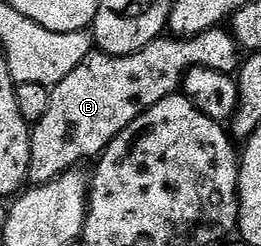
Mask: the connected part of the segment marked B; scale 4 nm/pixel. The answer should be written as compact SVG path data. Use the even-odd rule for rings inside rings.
M215 28L191 38L163 36L134 54L91 52L73 72L68 72L64 80L52 87L48 112L44 112L40 121L33 123L30 132L29 181L34 184L51 182L65 170L75 169L82 164L78 162L86 162L89 158L97 159L107 144L116 136L120 136L120 132L124 132L128 124L132 124L132 120L136 120L148 108L152 108L152 104L160 104L160 100L164 100L169 94L179 93L182 75L186 71L203 66L216 72L234 74L240 66L238 54L240 55L240 47L235 42L233 33L226 28Z

